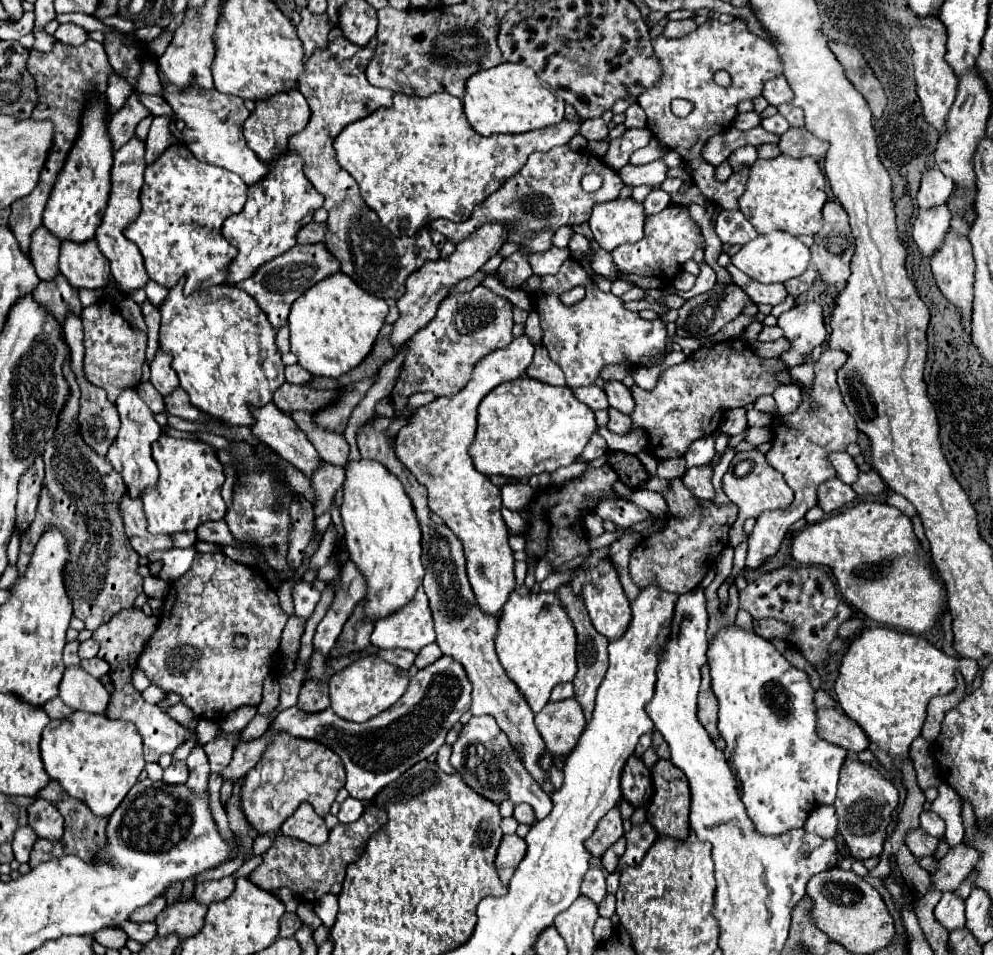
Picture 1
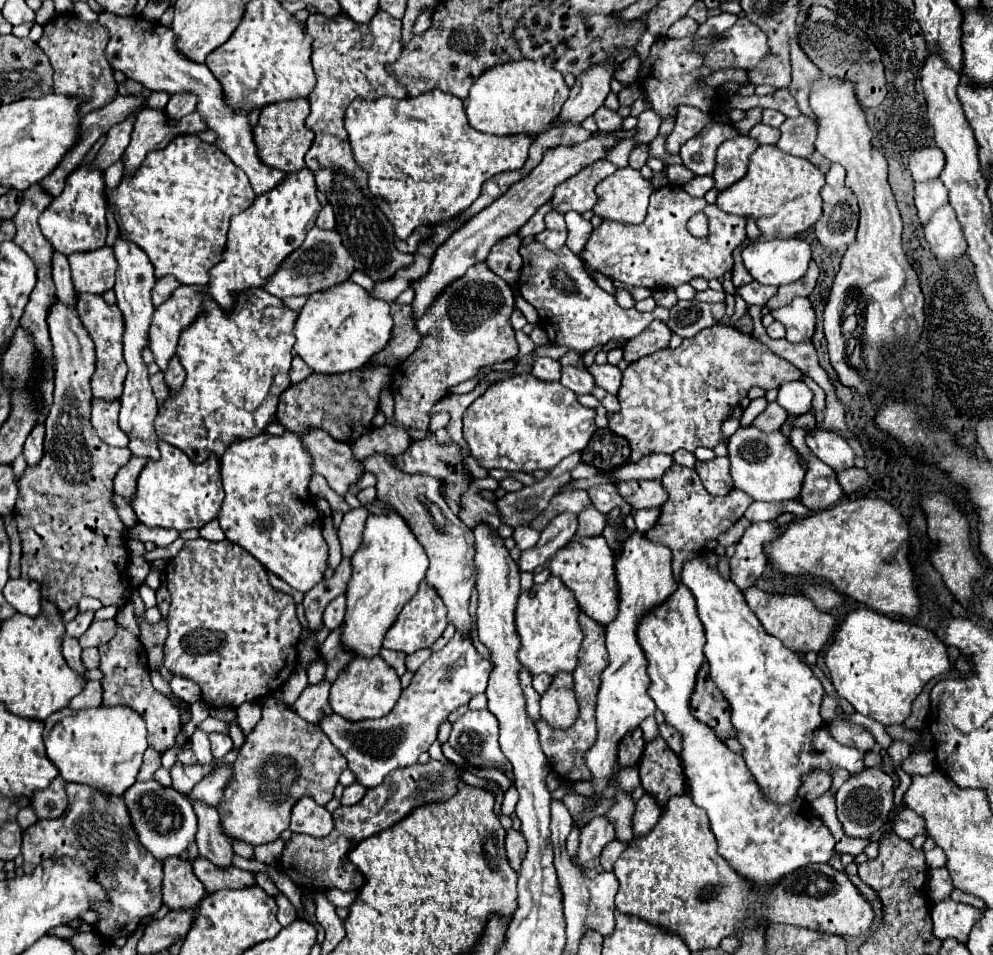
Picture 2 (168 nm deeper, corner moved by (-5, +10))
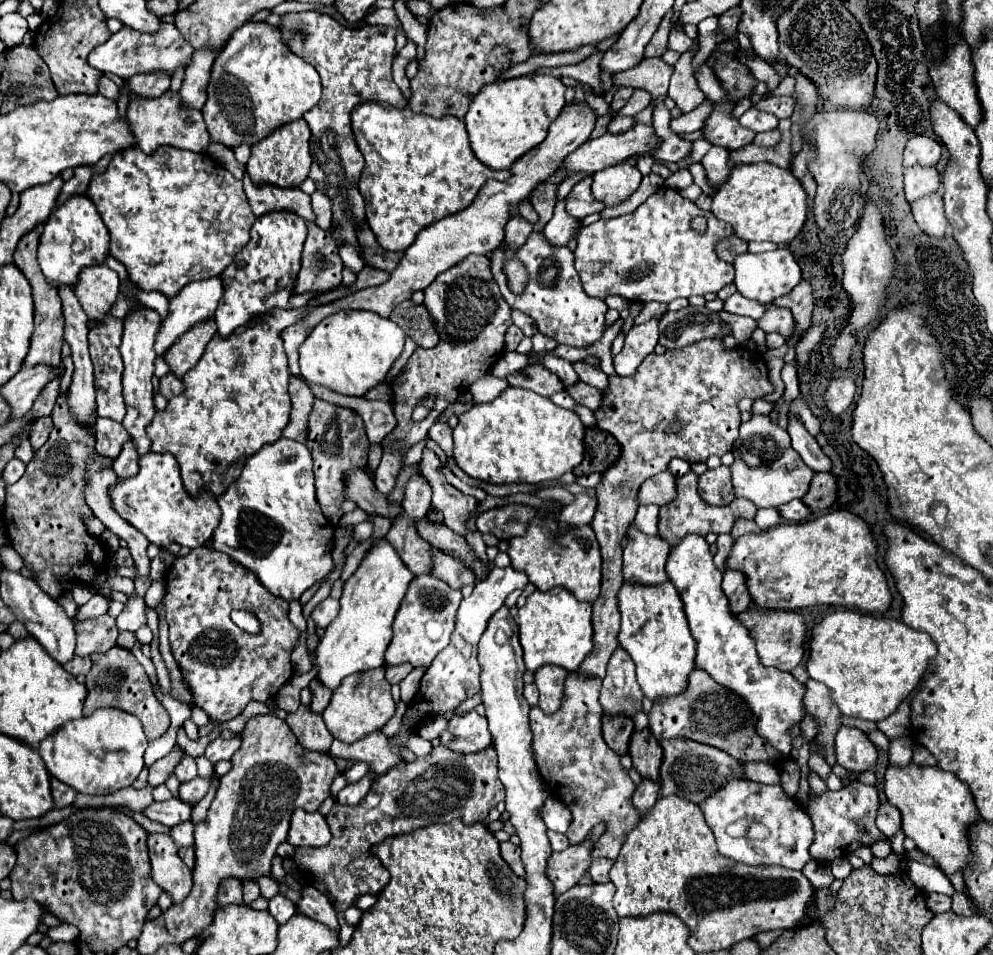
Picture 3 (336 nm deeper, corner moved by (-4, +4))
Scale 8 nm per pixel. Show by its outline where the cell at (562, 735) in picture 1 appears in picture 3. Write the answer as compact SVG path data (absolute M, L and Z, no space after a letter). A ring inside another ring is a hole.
M547 665L535 671L535 685L539 689L539 707L545 713L555 713L563 701L563 683L567 679L567 671L563 667Z

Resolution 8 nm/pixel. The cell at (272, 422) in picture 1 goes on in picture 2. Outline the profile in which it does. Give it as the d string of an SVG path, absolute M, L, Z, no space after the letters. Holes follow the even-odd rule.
M308 429L300 441L312 457L314 473L322 475L338 495L344 495L364 473L364 465L354 459L348 443L332 441L332 437L320 433L320 429Z

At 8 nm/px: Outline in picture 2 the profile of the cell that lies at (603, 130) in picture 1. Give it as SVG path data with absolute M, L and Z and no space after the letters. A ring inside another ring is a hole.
M600 107L594 113L594 119L596 119L596 125L600 131L616 131L622 125L622 117L616 111L610 111L606 107Z

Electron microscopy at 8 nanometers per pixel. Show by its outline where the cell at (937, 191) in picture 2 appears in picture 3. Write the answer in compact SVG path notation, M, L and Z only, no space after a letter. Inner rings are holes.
M911 167L903 171L905 197L909 203L915 199L939 191L939 173L935 167Z

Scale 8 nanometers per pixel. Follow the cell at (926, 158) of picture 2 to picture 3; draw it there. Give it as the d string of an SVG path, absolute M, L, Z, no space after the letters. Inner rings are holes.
M913 135L903 151L903 167L937 165L939 157L941 157L941 145L937 139L927 135Z

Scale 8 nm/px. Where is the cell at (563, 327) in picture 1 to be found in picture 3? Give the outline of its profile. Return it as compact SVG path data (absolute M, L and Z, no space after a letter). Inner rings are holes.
M533 231L529 235L529 239L525 241L525 245L519 247L517 251L511 251L511 247L507 247L503 243L499 249L495 249L491 253L489 259L491 259L493 279L499 285L501 295L507 301L507 305L511 309L519 309L525 315L529 315L543 335L553 337L557 343L565 343L565 345L573 345L573 347L589 347L607 329L605 327L607 305L605 305L605 301L585 295L585 291L581 287L581 279L573 267L573 251L569 247L555 247L555 245L547 243L547 239L541 231ZM507 257L521 259L529 271L529 283L521 295L515 295L509 291L507 279L501 271L503 261Z

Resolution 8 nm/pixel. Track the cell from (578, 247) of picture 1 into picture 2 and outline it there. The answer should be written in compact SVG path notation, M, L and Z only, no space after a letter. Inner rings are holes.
M550 211L550 213L544 217L544 223L546 223L548 229L554 229L554 231L566 231L566 223L564 223L564 215L562 215L562 213Z

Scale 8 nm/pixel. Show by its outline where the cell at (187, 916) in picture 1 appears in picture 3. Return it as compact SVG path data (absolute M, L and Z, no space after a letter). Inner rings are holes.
M169 835L147 837L149 859L153 867L153 879L159 887L171 893L173 903L181 903L191 891L191 869L179 859L177 845Z

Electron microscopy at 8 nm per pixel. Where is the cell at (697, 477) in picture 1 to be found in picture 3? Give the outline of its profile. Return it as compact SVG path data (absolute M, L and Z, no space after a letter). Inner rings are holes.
M729 467L709 469L699 477L699 495L709 505L729 505L735 499Z

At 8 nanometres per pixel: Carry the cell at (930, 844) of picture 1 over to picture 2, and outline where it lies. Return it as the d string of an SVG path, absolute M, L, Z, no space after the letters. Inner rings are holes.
M902 809L896 815L894 829L896 829L898 837L912 841L916 835L924 835L924 819L918 813L914 813L912 809Z

